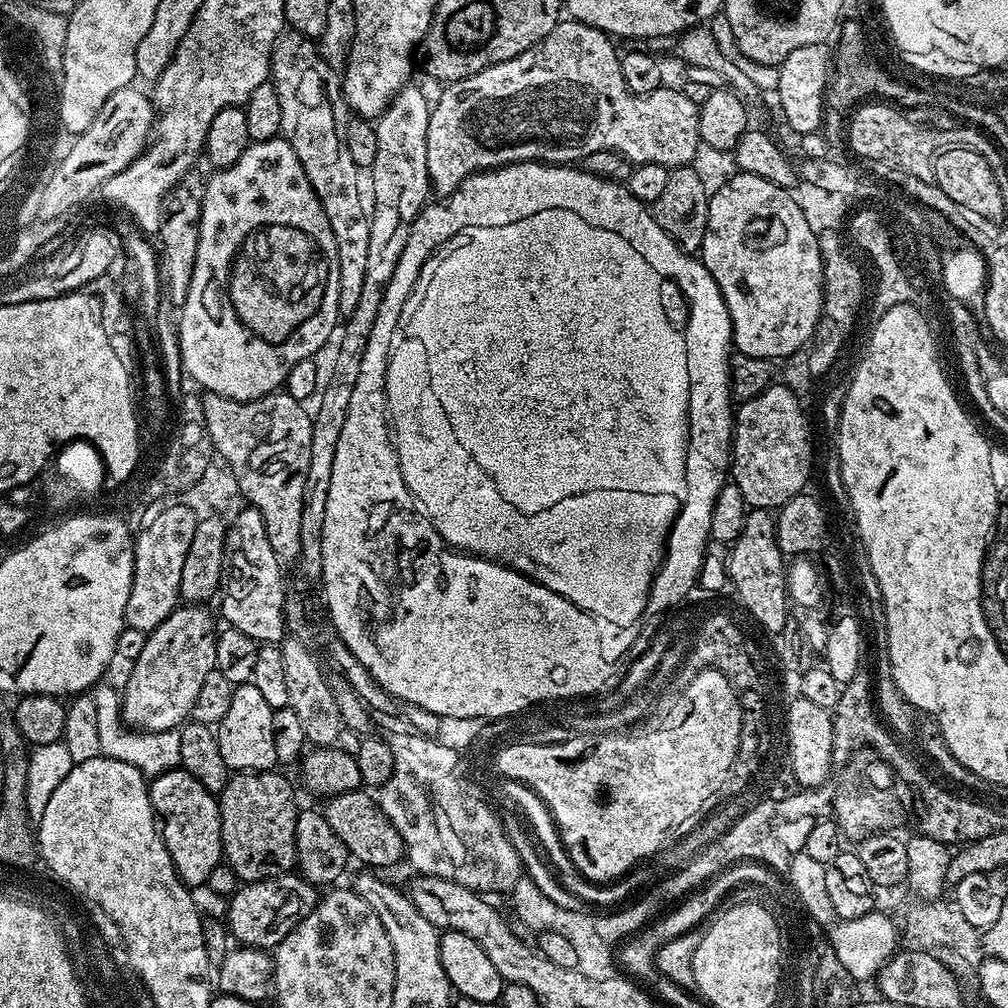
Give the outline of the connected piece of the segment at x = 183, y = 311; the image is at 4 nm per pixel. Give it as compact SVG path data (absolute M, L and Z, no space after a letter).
M261 140L249 143L248 149L234 162L234 166L222 168L211 173L208 185L200 196L200 225L198 226L198 254L194 258L194 274L190 278L190 290L186 302L178 310L178 329L180 344L180 363L183 371L193 376L204 392L217 392L226 399L247 401L260 399L268 393L275 393L283 385L290 370L298 362L311 360L312 356L330 338L330 330L341 319L338 306L338 250L334 230L326 222L326 214L298 162L298 154L287 140Z

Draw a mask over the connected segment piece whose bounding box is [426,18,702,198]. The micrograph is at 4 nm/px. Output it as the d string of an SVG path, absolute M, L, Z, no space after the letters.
M564 18L561 19L554 30L550 30L550 34L546 34L546 38L541 44L535 44L530 50L526 50L506 62L489 64L487 68L483 68L478 74L467 76L461 80L451 81L445 87L448 89L437 100L434 100L428 113L426 166L428 167L428 182L431 191L440 198L449 196L451 192L459 188L460 183L466 177L473 176L474 173L481 170L500 168L505 162L511 161L513 157L523 157L527 153L524 152L527 148L544 148L547 144L560 143L562 151L572 152L575 150L576 144L582 143L583 140L583 154L594 154L594 150L614 150L632 161L633 165L660 163L669 170L691 165L693 163L692 159L696 156L696 151L702 148L700 139L700 109L698 105L692 102L679 87L668 88L669 86L661 86L661 88L654 90L648 96L636 96L628 91L626 82L620 73L620 56L617 53L608 52L608 40L610 41L609 33L603 32L602 29L591 28L588 24L583 24L581 20Z

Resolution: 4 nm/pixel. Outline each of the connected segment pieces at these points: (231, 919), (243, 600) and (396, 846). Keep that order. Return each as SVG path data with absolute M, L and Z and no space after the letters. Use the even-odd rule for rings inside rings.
M299 874L254 880L237 887L236 892L227 901L226 927L233 937L240 939L237 941L241 945L272 950L286 938L286 934L290 934L290 930L296 928L298 921L306 918L310 910L314 910L317 899L317 885L311 884Z
M244 506L244 509L242 509L232 521L229 519L226 525L227 532L225 534L224 557L222 558L221 578L218 591L220 612L224 615L223 623L234 630L242 630L242 634L250 634L250 638L254 638L260 644L276 644L283 640L286 635L286 629L284 626L284 597L286 595L286 589L284 589L284 576L280 573L282 563L281 560L275 556L273 546L270 546L270 541L266 536L266 526L263 525L262 514L254 507Z
M356 789L352 792L344 792L341 795L329 797L327 806L323 807L323 814L327 822L333 827L338 838L342 839L349 855L374 870L384 870L400 860L403 861L404 843L401 835L392 823L381 811L375 797L363 789ZM365 792L365 793L364 793Z

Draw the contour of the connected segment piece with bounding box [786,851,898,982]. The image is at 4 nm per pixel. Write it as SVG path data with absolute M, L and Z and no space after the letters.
M804 851L797 853L796 857L800 859L800 872L786 872L786 880L787 883L792 883L797 898L804 903L803 911L819 925L827 926L828 943L831 944L838 962L849 971L853 979L856 982L871 981L880 971L880 967L898 951L896 928L892 925L891 918L883 916L879 910L873 910L853 920L839 919L832 909L830 895L826 890L825 864L814 862Z

